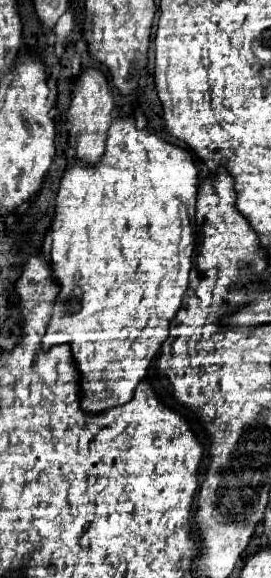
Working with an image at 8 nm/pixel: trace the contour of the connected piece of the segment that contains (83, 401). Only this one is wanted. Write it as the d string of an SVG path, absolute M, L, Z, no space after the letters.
M126 117L126 119L116 119L110 127L108 141L106 141L106 153L102 161L94 167L86 167L82 163L72 165L60 183L60 191L56 197L56 215L52 223L52 269L54 269L54 281L60 287L58 299L54 301L54 309L50 313L50 321L46 325L46 335L42 337L42 349L50 349L52 345L68 345L72 359L76 363L76 369L80 373L80 405L86 413L102 413L112 407L124 405L132 399L136 385L148 375L150 361L162 347L162 341L168 337L168 327L170 321L174 319L176 311L180 309L182 297L188 289L188 273L192 269L192 253L194 253L194 241L196 241L196 231L194 231L194 215L196 215L196 191L198 191L198 171L194 165L192 155L186 149L178 149L172 143L162 141L156 133L144 129L136 129L136 119Z

